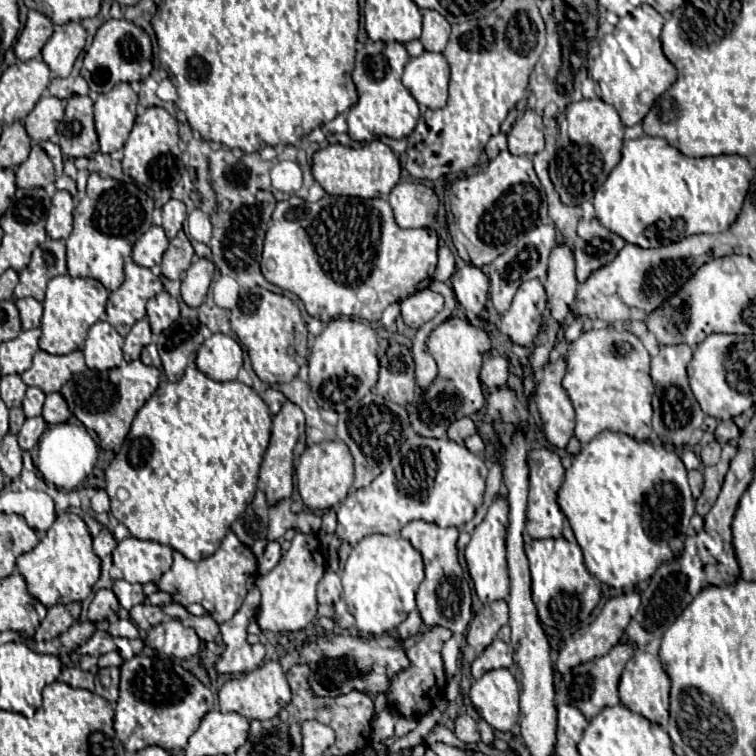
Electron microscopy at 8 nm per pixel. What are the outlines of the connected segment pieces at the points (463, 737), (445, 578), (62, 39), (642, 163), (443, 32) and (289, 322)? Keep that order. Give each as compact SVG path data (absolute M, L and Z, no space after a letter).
M462 713L456 717L456 737L464 743L478 743L480 741L480 733L478 733L478 727L476 727L476 719L470 717L468 713Z
M410 521L408 525L402 527L400 535L408 539L413 547L420 551L424 557L424 569L426 577L420 583L420 589L416 593L416 603L418 611L424 619L426 625L444 625L456 633L462 633L466 625L470 623L470 587L468 581L464 579L462 567L458 563L458 549L456 549L456 539L458 539L458 529L456 527L438 527L426 521Z
M66 23L54 27L52 37L42 49L44 63L56 77L68 77L76 57L82 53L86 43L86 29L80 23Z
M644 135L624 141L622 161L596 191L594 209L598 221L624 241L658 247L694 233L722 233L728 229L742 209L752 175L746 157L686 157L662 137Z
M432 9L422 11L420 41L426 51L442 53L444 45L448 43L448 33L450 33L450 23L438 11L432 11Z
M262 287L248 289L230 313L230 327L246 347L254 373L264 383L290 383L308 359L308 331L296 303Z

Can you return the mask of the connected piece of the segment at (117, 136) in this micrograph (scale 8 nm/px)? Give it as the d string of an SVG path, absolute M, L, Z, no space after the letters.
M120 83L112 91L98 95L94 102L94 121L102 153L122 149L136 119L136 105L138 95L128 83Z

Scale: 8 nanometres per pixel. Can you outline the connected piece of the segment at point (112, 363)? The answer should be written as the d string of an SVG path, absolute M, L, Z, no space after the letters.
M98 321L88 329L84 359L90 369L114 369L122 363L122 345L124 337L116 333L116 329L106 323Z

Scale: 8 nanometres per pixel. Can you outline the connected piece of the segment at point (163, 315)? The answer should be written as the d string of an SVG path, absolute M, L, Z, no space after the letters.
M166 293L150 299L148 305L146 305L146 311L148 311L148 321L152 325L154 335L158 335L166 327L170 327L170 323L180 315L178 301L174 297L166 295Z

